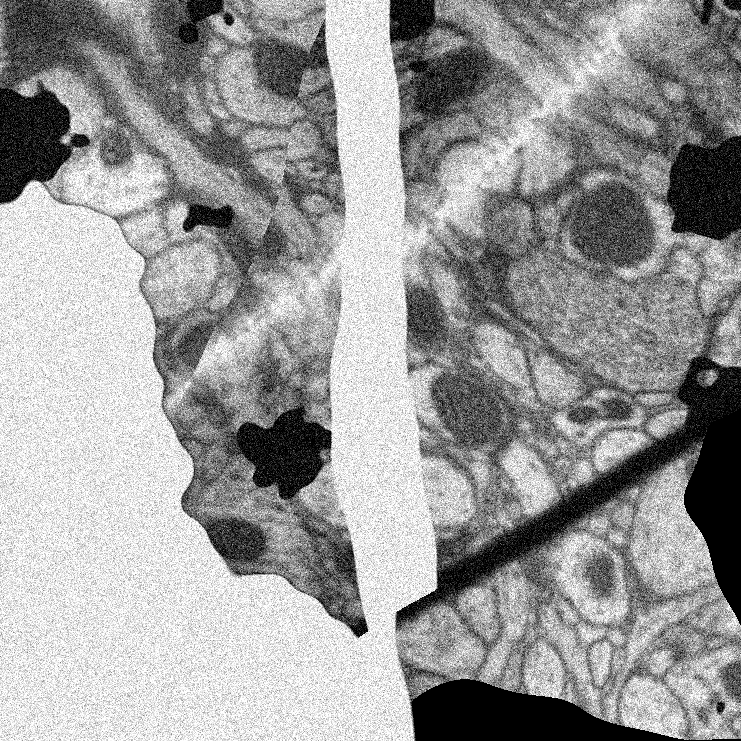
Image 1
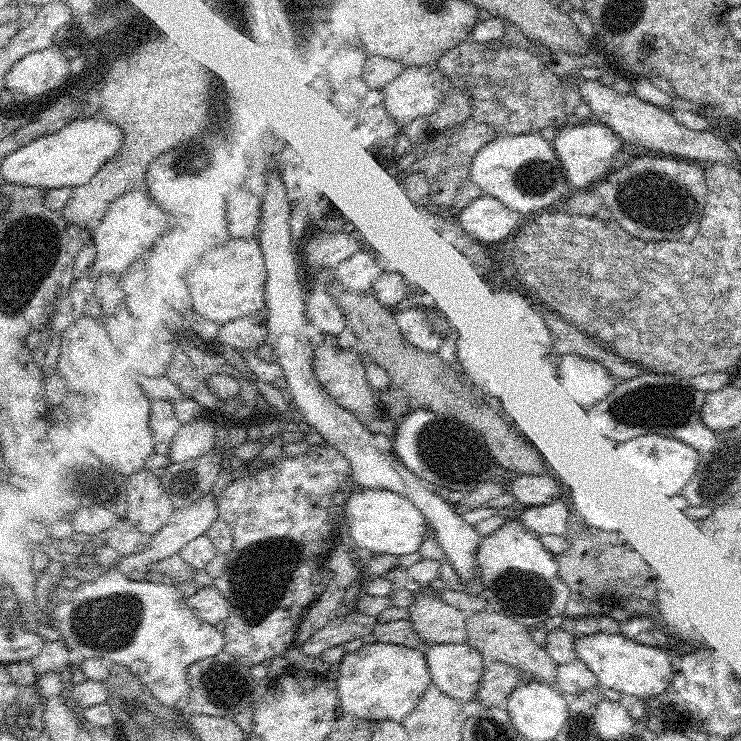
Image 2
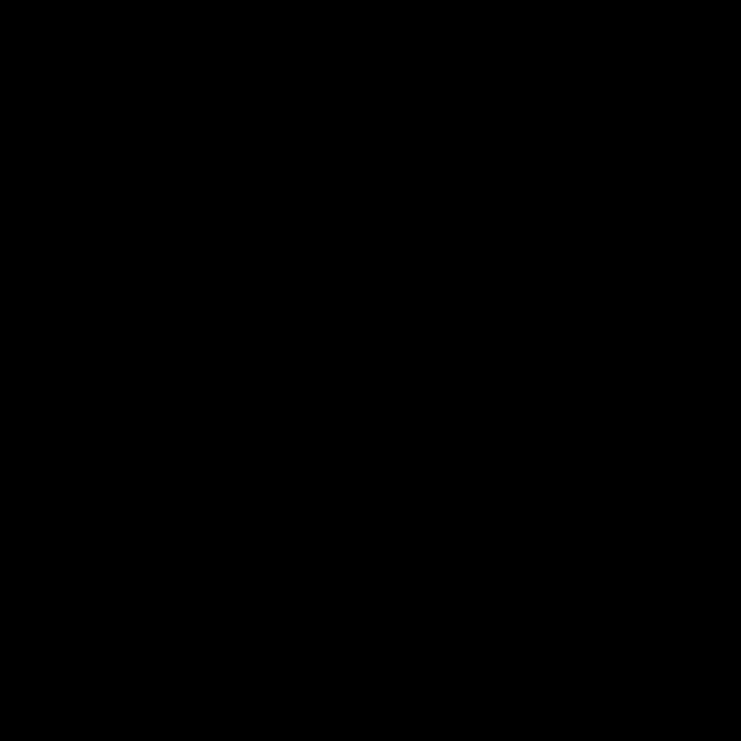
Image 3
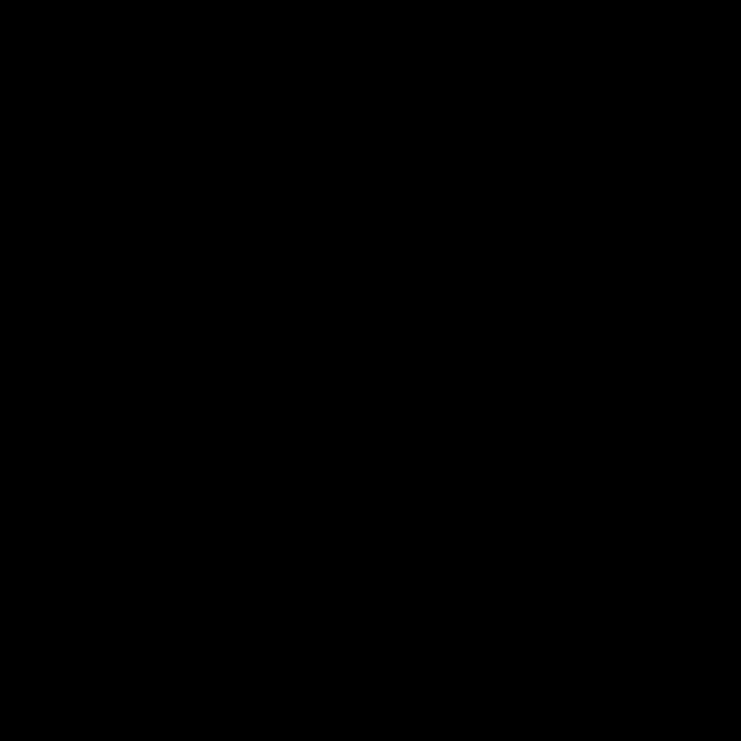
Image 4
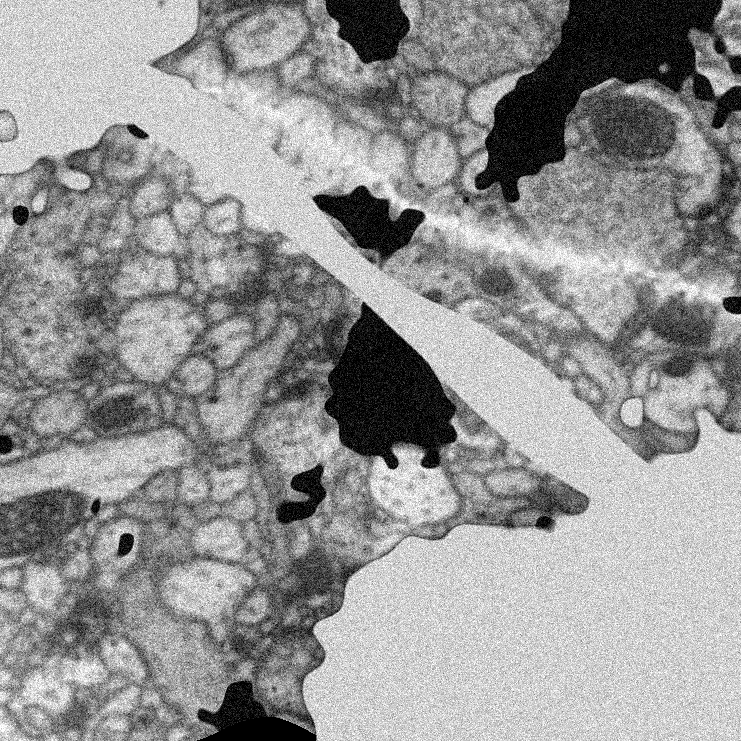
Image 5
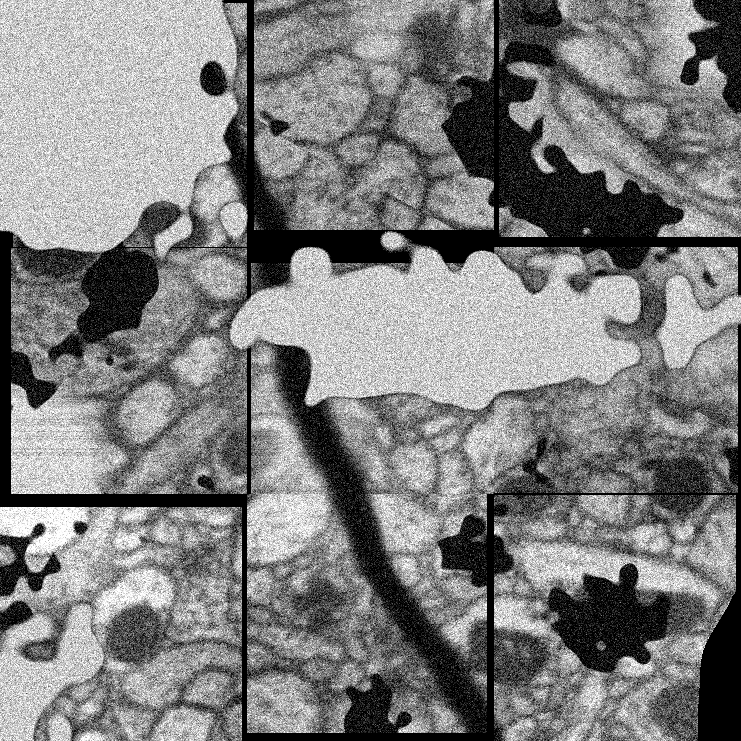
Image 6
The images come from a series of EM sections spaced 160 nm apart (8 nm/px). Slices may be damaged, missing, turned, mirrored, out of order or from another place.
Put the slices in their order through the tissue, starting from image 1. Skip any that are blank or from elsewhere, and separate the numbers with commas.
1, 2, 6, 5

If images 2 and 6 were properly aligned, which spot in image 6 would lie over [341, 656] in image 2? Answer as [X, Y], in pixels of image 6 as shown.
[312, 682]

